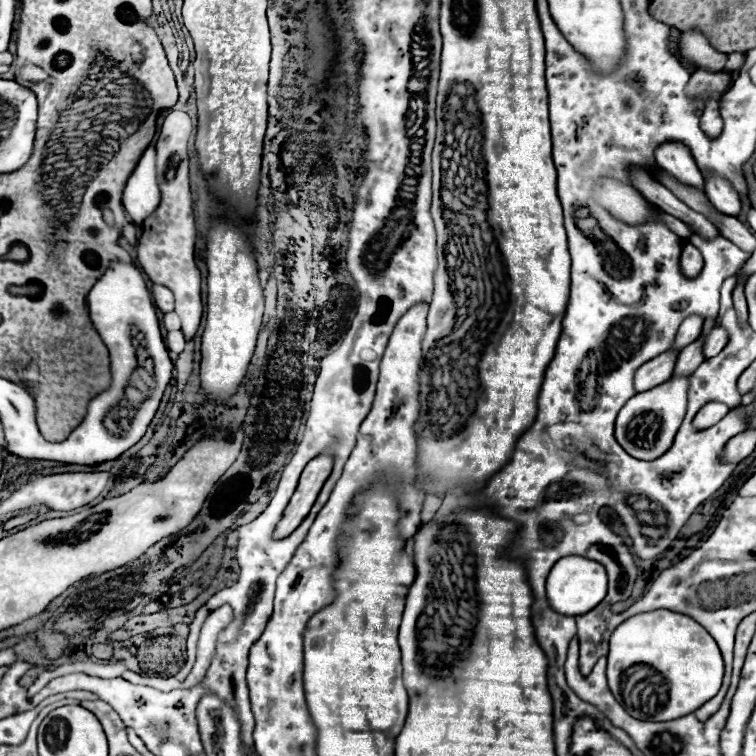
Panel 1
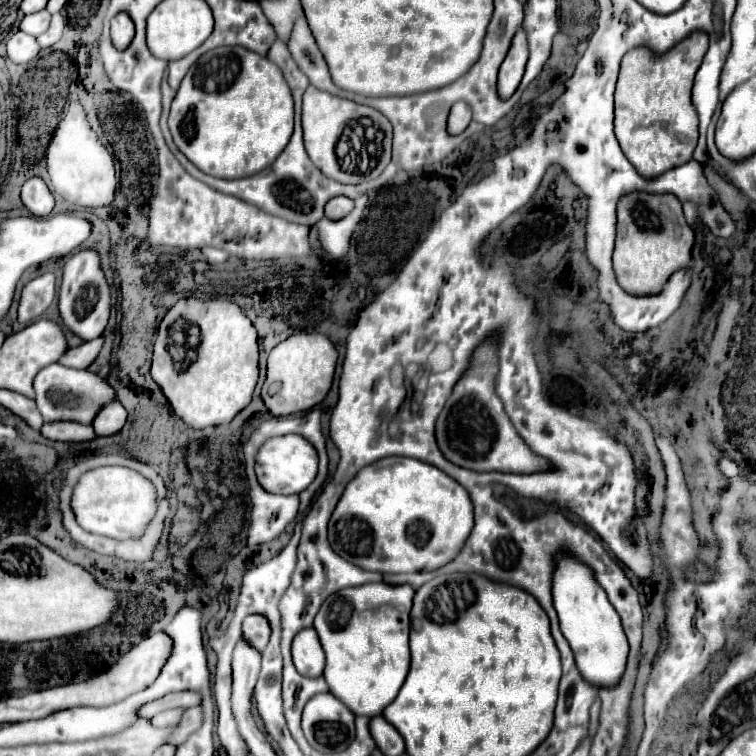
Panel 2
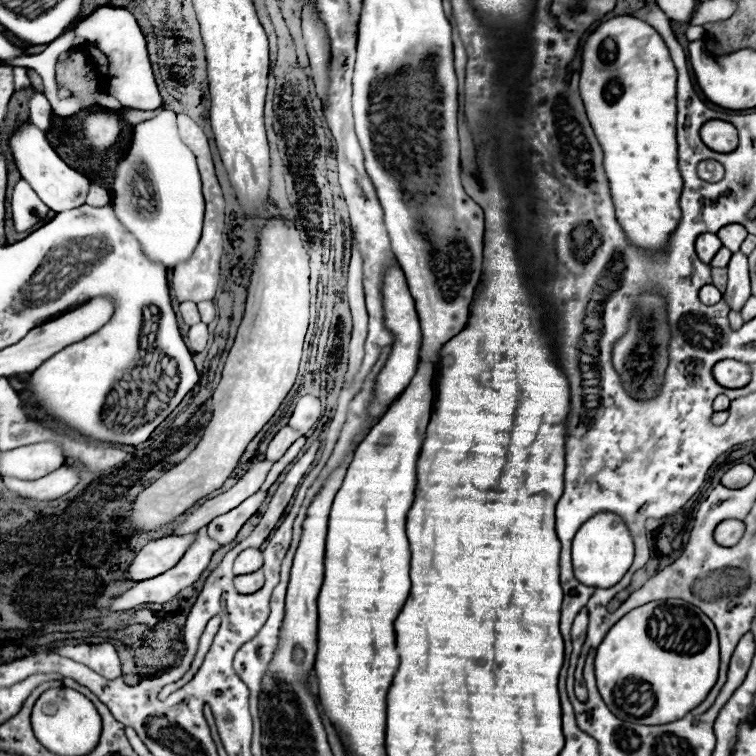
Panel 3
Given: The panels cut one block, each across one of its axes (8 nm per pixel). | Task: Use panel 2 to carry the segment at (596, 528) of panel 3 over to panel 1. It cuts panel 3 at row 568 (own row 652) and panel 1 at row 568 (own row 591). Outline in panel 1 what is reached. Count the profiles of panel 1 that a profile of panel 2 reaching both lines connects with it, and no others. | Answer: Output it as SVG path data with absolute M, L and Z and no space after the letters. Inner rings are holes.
M566 556L560 558L548 574L546 582L546 598L554 612L562 616L580 616L596 608L606 596L606 570L602 564L594 560L586 560L584 556Z

